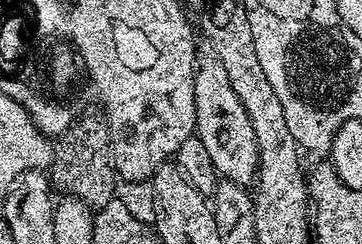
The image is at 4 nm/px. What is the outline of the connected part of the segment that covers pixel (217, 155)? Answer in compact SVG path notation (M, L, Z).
M201 53L197 57L195 117L195 138L203 141L211 156L211 165L215 165L218 174L232 183L252 184L257 178L255 129L251 129L251 117L247 117L247 109L243 109L243 101L239 101L235 89L231 89L231 81L227 78L227 69L223 69L223 61L219 61L212 53Z

